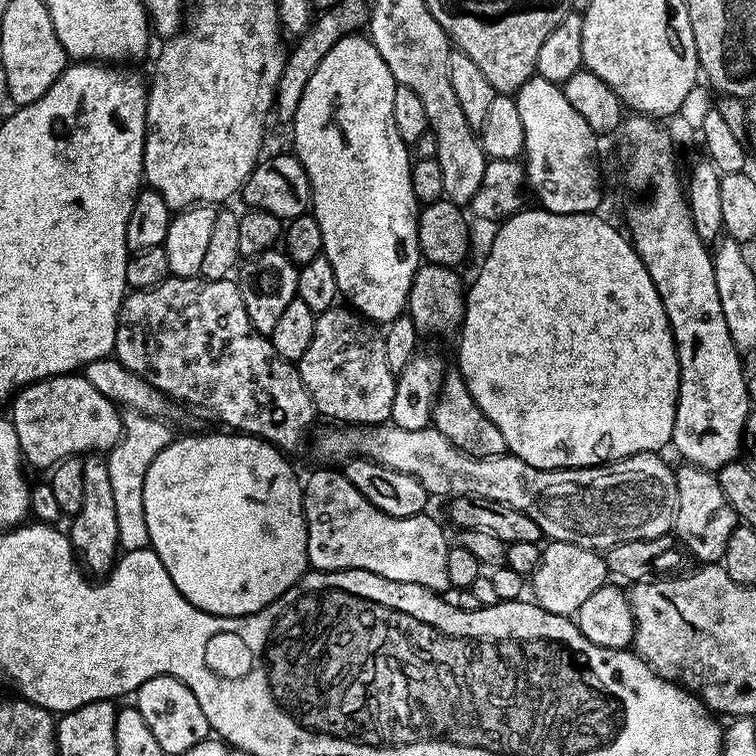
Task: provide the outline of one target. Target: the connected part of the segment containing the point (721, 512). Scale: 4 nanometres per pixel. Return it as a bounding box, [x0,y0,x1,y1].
[674,463,738,564]

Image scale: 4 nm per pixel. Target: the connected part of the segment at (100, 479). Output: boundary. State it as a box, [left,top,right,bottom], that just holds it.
[67,454,121,578]

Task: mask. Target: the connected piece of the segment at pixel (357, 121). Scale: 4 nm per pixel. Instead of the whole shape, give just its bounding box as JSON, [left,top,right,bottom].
[290,35,422,326]

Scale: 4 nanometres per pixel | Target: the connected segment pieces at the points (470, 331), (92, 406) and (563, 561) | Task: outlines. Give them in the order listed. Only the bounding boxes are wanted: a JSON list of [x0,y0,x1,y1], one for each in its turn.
[[458,206,680,468],[10,373,123,470],[530,540,608,617]]

